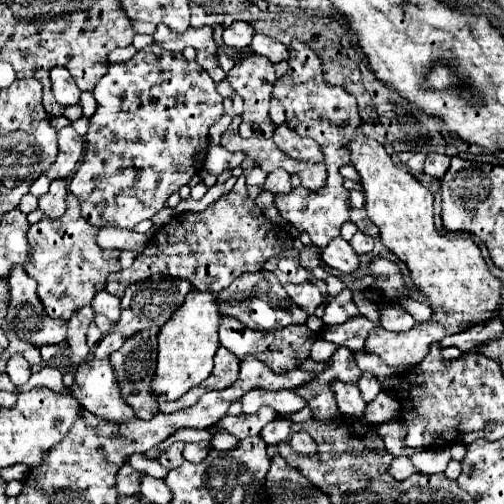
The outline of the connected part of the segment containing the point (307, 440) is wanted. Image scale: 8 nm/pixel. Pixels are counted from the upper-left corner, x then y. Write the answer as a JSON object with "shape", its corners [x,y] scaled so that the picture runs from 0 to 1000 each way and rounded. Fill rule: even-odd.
{"shape":[[[581,859],[581,867],[573,871],[573,883],[589,903],[625,903],[629,899],[629,879],[617,871],[613,859]]]}

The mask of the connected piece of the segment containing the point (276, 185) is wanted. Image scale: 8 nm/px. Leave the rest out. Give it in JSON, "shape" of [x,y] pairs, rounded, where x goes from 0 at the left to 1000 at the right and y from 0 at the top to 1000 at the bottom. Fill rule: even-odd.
{"shape":[[[550,335],[550,339],[534,343],[530,359],[526,359],[526,375],[534,375],[538,383],[573,383],[577,379],[573,343],[562,339],[562,335]]]}

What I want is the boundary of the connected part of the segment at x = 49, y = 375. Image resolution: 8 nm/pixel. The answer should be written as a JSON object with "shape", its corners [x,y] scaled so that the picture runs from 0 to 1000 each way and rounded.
{"shape":[[[85,728],[77,740],[69,740],[58,760],[50,760],[46,768],[38,768],[38,776],[54,776],[62,768],[73,768],[73,764],[85,764],[85,768],[97,768],[101,776],[125,776],[125,780],[137,780],[133,768],[125,764],[125,744],[113,728]]]}

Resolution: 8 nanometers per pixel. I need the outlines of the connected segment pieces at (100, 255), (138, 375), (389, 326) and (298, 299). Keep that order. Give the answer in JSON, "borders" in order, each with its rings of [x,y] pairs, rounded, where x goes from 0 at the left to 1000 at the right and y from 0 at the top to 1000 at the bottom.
{"borders":[[[[145,383],[133,387],[133,419],[121,431],[85,431],[77,442],[58,450],[54,474],[62,486],[62,514],[46,526],[46,534],[73,558],[73,585],[85,597],[93,625],[133,637],[153,613],[181,601],[185,585],[204,573],[220,538],[240,534],[236,498],[192,490],[192,458],[192,450],[177,446],[161,431],[157,399]]],[[[312,649],[276,657],[276,661],[268,661],[264,669],[256,669],[256,673],[244,681],[244,688],[240,688],[236,696],[228,696],[228,700],[216,704],[220,724],[224,724],[224,732],[228,732],[228,744],[232,744],[232,760],[236,760],[236,768],[240,768],[240,784],[244,784],[244,792],[264,808],[272,831],[300,831],[300,827],[315,815],[315,812],[312,812],[312,796],[308,796],[308,788],[304,788],[300,776],[296,776],[300,748],[308,744],[312,661],[315,661]]],[[[768,605],[752,613],[756,621],[756,645],[768,657],[812,657],[823,645],[823,633],[800,617],[792,605]]],[[[605,558],[605,562],[597,562],[597,565],[569,562],[569,565],[565,565],[565,577],[573,581],[573,589],[577,589],[609,625],[621,625],[625,613],[637,605],[637,577],[633,577],[621,562],[613,562],[613,558]]]]}

